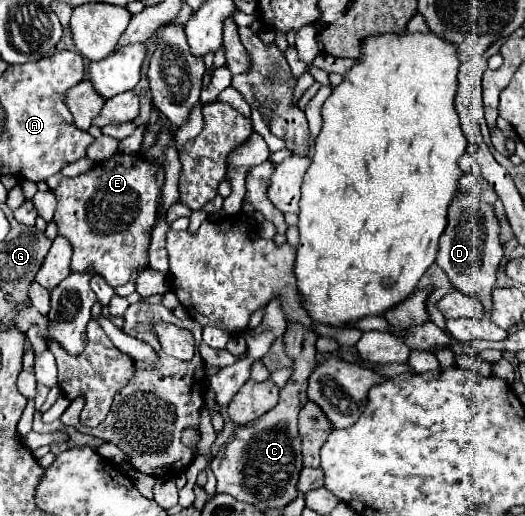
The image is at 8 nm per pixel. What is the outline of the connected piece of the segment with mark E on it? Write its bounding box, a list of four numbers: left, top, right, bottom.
[53,152,163,288]

